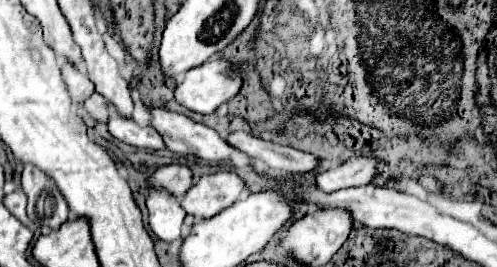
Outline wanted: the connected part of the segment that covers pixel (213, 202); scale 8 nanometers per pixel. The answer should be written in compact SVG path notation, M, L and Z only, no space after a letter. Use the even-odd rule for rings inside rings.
M232 172L204 174L182 198L182 208L196 218L212 218L226 206L232 206L246 194L244 180Z

